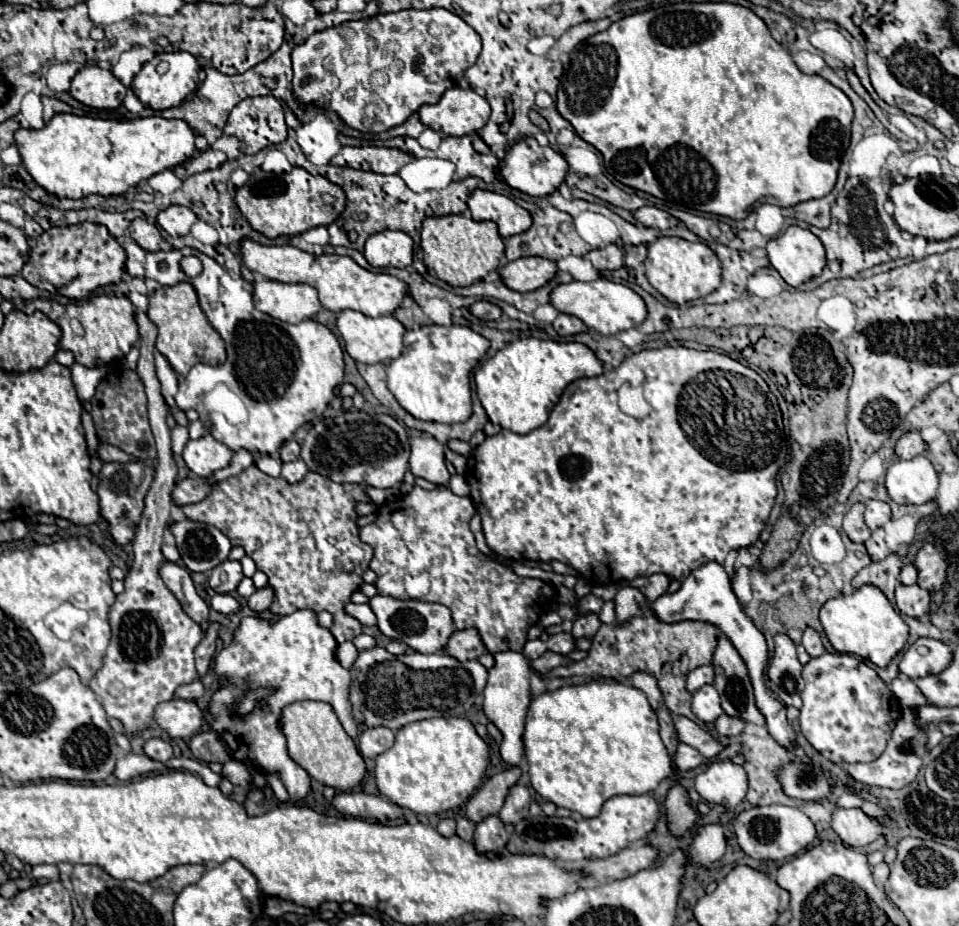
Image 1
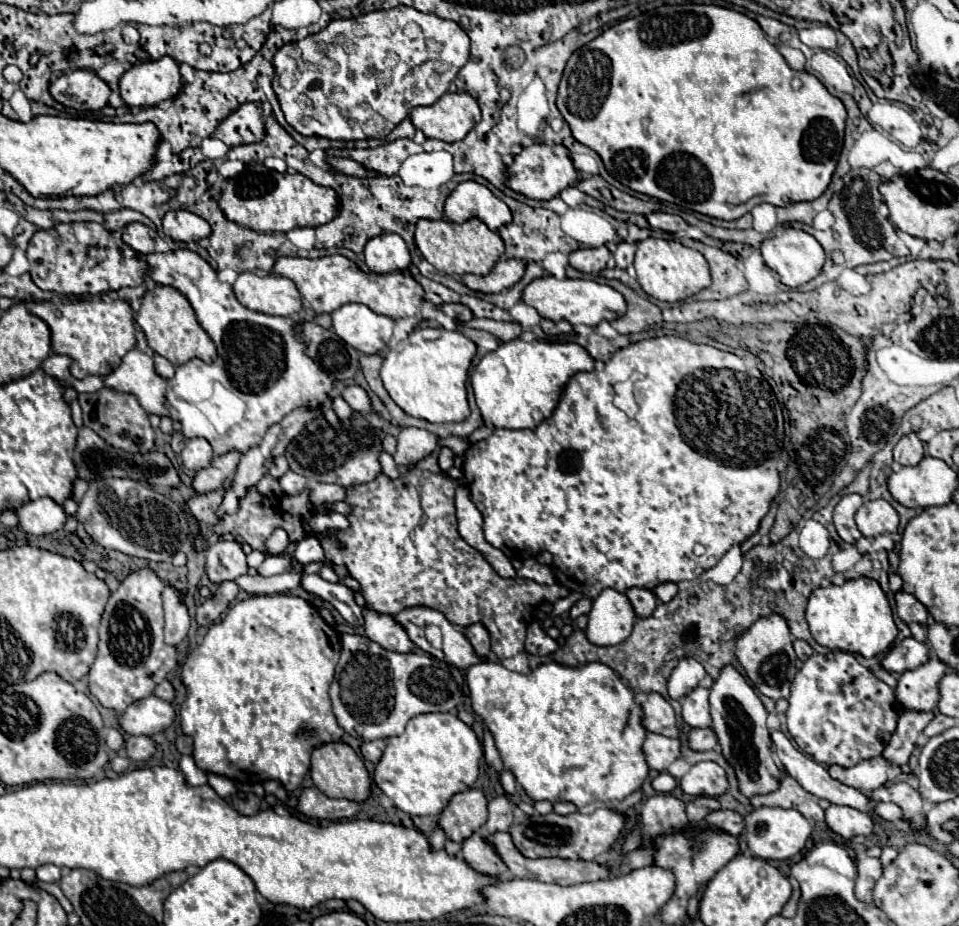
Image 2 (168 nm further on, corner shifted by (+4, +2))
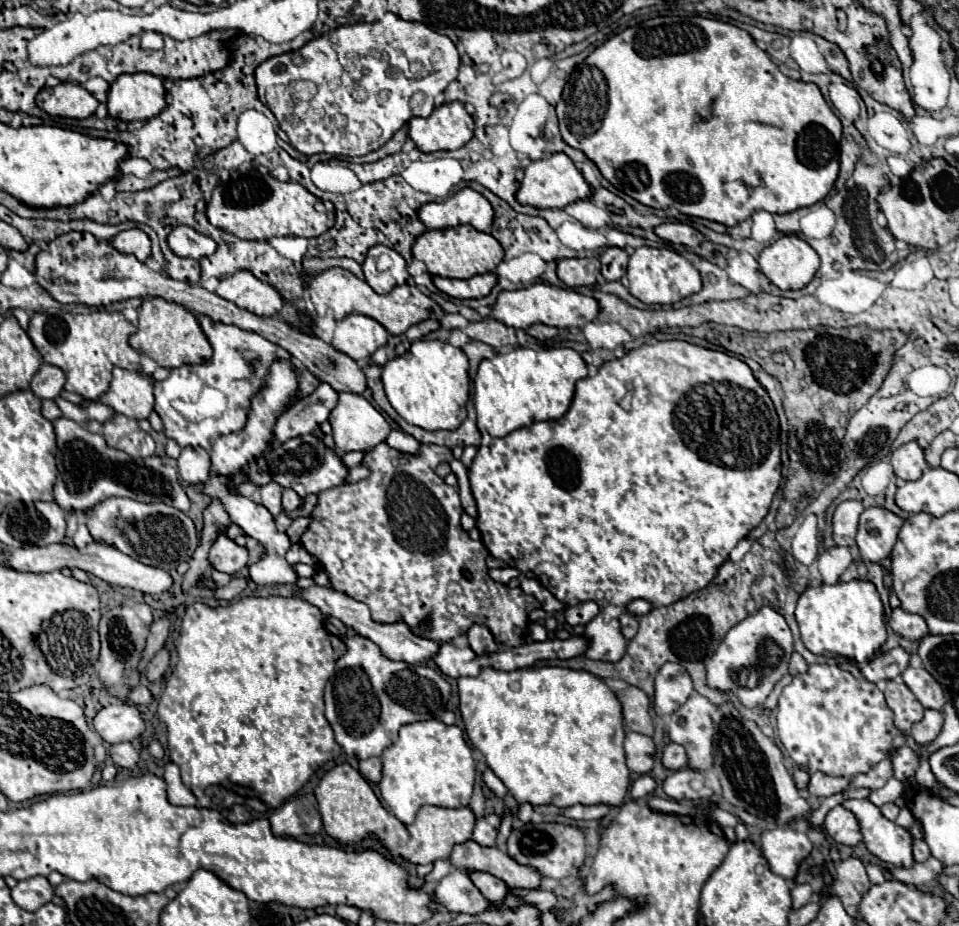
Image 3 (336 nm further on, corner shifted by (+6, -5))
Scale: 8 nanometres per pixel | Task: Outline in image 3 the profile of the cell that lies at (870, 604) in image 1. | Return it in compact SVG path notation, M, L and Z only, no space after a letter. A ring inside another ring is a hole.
M851 580L851 582L837 582L833 586L827 584L821 584L817 588L809 586L797 600L795 618L805 648L825 658L845 656L861 664L873 658L875 652L887 640L883 604L877 594L877 588L871 582Z

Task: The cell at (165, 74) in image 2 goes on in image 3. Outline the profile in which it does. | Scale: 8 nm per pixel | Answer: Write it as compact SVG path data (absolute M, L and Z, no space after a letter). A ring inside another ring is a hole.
M121 74L109 88L109 116L123 122L149 120L165 106L163 80L153 74Z

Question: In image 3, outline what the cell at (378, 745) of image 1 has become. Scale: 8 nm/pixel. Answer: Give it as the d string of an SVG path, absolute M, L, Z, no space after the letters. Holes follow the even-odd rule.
M369 758L369 760L361 760L359 762L359 772L363 774L365 780L379 784L381 780L381 760L379 758Z

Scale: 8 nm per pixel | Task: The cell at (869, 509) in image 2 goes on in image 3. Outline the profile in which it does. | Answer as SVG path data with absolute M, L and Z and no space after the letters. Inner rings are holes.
M867 508L859 520L857 546L865 562L883 562L889 558L903 520L885 508Z

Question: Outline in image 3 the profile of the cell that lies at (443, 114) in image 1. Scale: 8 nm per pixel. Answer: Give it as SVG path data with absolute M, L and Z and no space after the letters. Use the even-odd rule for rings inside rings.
M461 102L441 104L427 118L409 120L409 136L421 152L457 150L473 136L473 118Z

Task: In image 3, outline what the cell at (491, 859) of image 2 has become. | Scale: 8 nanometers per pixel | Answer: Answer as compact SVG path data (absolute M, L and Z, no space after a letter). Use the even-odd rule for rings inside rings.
M469 872L469 878L479 888L479 892L485 896L485 900L489 902L489 910L499 910L505 900L505 894L509 892L505 882L501 882L499 878L495 878L491 874L485 874L485 872Z

